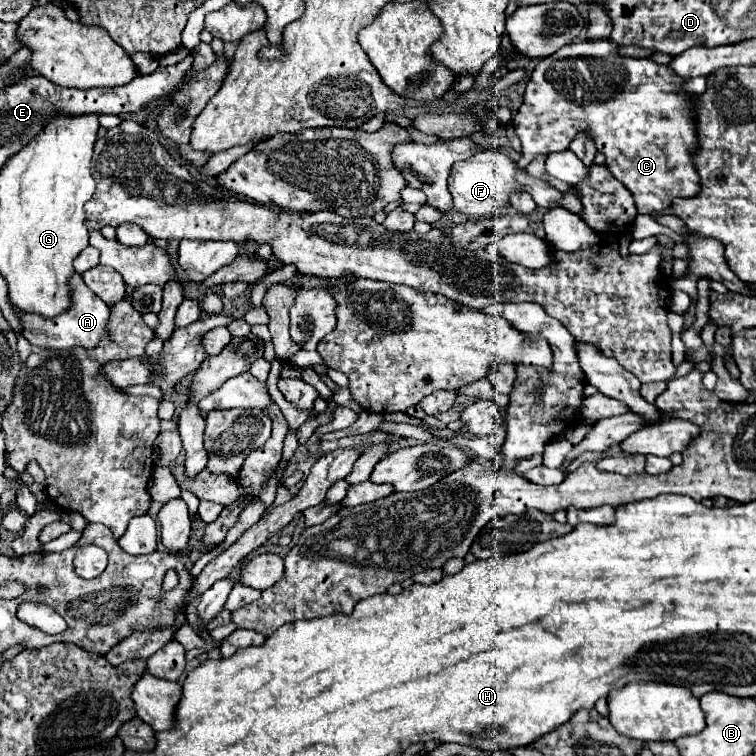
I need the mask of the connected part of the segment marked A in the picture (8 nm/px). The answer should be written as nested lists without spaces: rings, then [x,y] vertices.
[[[80,274],[72,278],[72,308],[56,316],[54,320],[46,320],[36,314],[20,314],[16,310],[20,322],[22,322],[22,334],[30,340],[32,346],[38,348],[96,348],[100,340],[108,334],[108,320],[110,320],[110,308],[92,292],[86,288]]]

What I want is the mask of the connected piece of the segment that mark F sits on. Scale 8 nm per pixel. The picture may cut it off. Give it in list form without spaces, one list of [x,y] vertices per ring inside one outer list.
[[[482,150],[476,152],[476,156],[470,156],[468,160],[460,160],[460,164],[452,166],[450,178],[448,178],[448,190],[454,198],[454,208],[472,220],[484,218],[484,216],[502,216],[510,208],[510,194],[512,192],[524,192],[524,188],[516,182],[516,172],[524,170],[502,154],[500,150]]]

